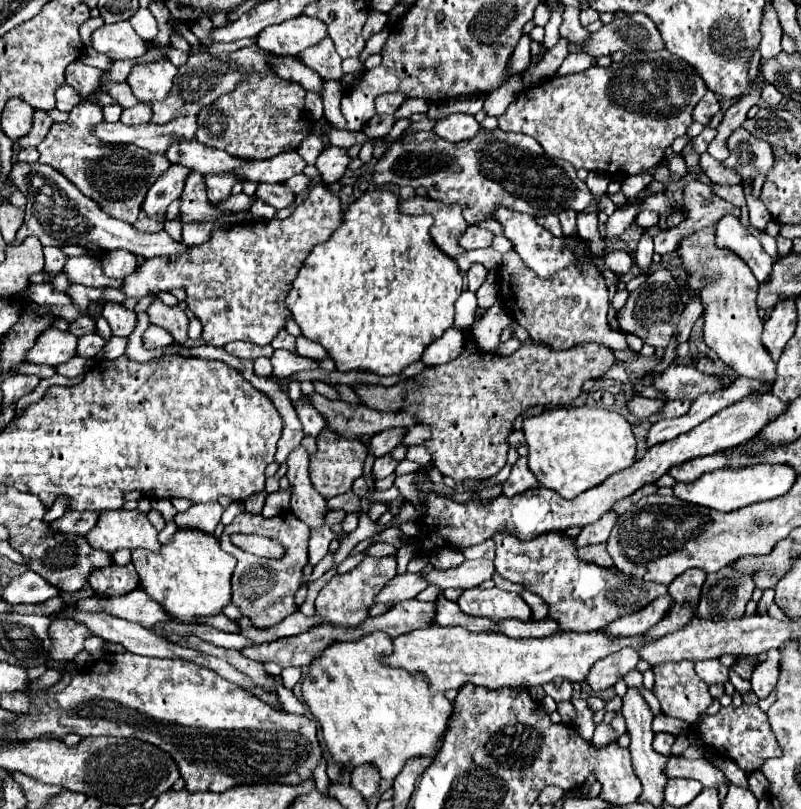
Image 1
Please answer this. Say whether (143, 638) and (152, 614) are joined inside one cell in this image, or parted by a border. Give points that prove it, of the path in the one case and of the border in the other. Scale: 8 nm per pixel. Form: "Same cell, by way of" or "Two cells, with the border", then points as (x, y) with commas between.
Two cells, with the border (72, 607), (75, 611), (79, 612), (105, 612), (151, 629)

